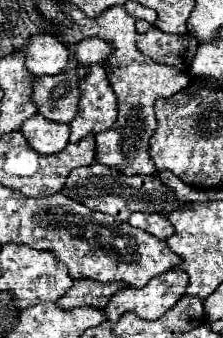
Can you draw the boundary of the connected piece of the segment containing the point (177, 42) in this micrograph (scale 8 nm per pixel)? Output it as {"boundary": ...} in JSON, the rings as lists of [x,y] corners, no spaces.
{"boundary":[[[150,26],[148,32],[136,34],[136,48],[158,64],[168,64],[182,72],[190,72],[190,64],[196,54],[198,42],[192,34],[172,36],[162,34],[156,26]]]}

